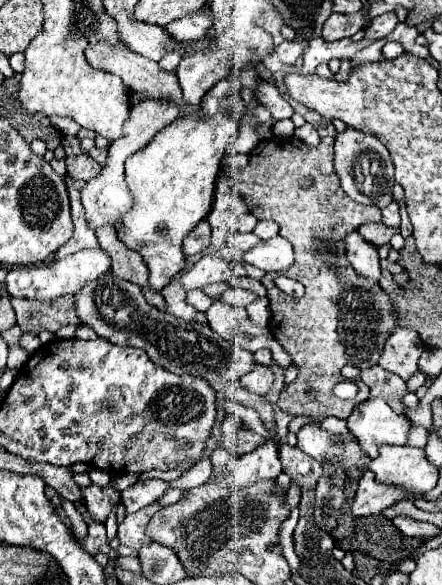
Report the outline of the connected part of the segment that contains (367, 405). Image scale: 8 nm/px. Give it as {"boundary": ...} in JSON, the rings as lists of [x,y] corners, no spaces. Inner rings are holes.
{"boundary":[[[366,400],[358,404],[346,422],[368,454],[378,454],[384,444],[407,444],[410,420],[396,414],[384,400]]]}

